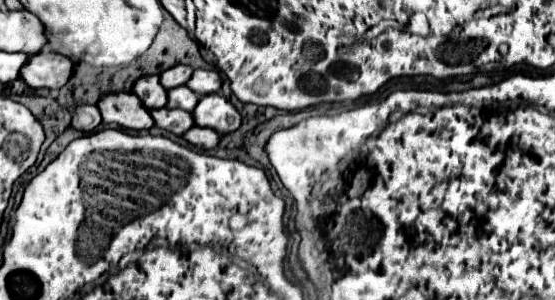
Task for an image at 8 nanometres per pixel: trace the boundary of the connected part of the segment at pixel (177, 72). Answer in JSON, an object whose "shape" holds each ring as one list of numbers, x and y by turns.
{"shape":[[175,65,175,67,167,69,167,71,163,71,163,73,159,75,159,81,161,81,161,85,163,85,165,89,173,89,173,87,185,85,187,79,191,77,191,71,193,71,193,69,187,67,187,65]]}

